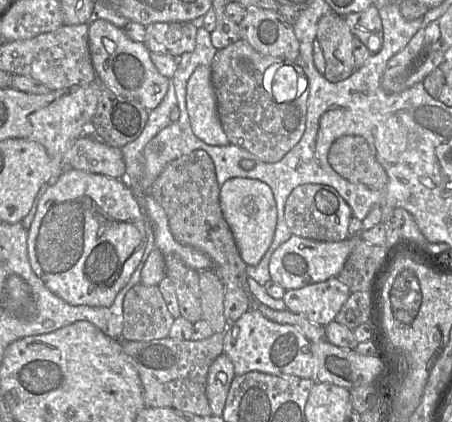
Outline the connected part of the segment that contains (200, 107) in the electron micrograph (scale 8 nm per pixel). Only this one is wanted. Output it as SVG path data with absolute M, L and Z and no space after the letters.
M198 66L190 76L186 86L186 107L197 138L208 145L230 144L219 120L209 66Z

